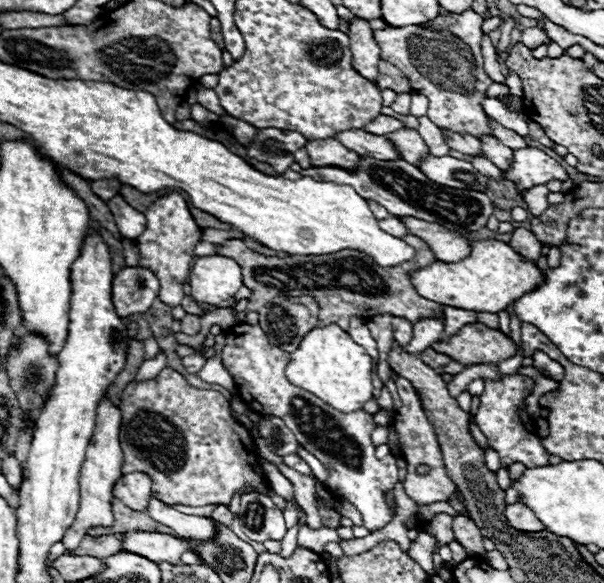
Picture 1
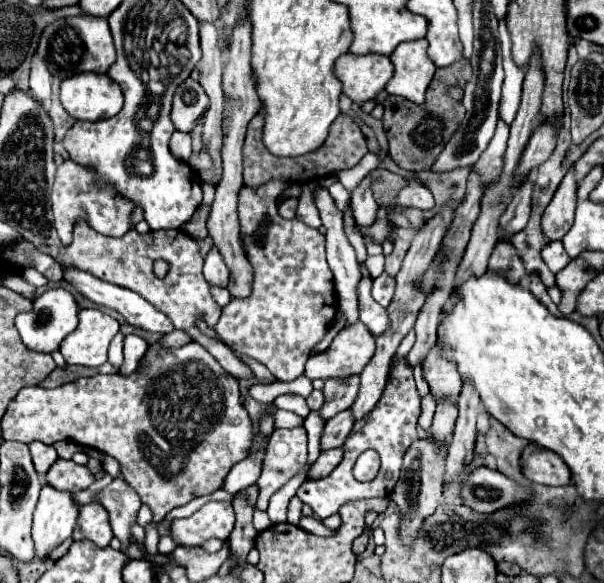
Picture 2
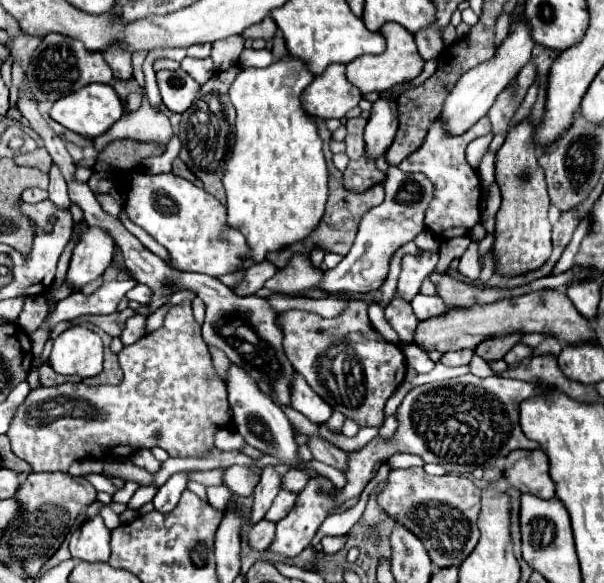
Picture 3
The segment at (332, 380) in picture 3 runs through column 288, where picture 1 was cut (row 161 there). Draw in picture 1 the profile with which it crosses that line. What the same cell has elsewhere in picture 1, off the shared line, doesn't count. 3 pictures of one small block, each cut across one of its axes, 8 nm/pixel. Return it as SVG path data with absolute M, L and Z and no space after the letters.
M308 140L306 152L310 156L312 166L338 166L346 170L356 170L360 164L360 156L338 140Z

